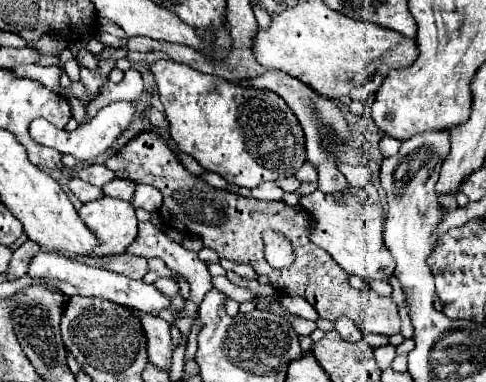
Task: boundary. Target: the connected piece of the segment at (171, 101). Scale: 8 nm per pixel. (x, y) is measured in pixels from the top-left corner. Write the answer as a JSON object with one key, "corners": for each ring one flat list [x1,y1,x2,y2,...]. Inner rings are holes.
{"corners":[[169,60,155,62,151,72,159,86,173,142,207,172,221,174,229,184,255,188,267,180,293,176,307,160,303,128,275,92,237,86]]}

